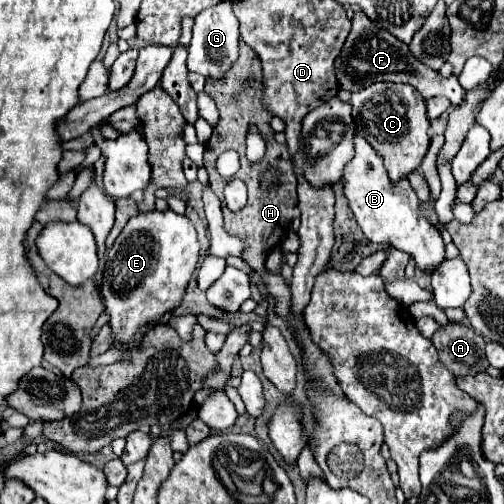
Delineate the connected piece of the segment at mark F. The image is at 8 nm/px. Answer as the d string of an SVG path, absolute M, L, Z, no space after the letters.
M355 11L351 23L353 23L351 33L343 45L341 55L335 61L337 81L341 89L355 93L377 81L391 81L391 83L413 85L425 99L445 95L453 105L463 103L463 93L467 91L459 85L455 75L443 77L441 73L435 73L435 69L427 69L427 65L423 65L403 41L387 33L385 29L379 29L367 15L363 15L363 11Z

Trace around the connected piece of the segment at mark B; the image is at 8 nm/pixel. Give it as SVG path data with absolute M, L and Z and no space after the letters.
M355 137L355 157L345 167L343 191L349 199L349 207L355 213L361 231L371 243L385 243L395 249L407 251L409 255L413 255L417 267L423 271L433 271L445 259L443 239L421 213L419 199L411 189L407 177L393 183L387 175L383 159L363 137Z

